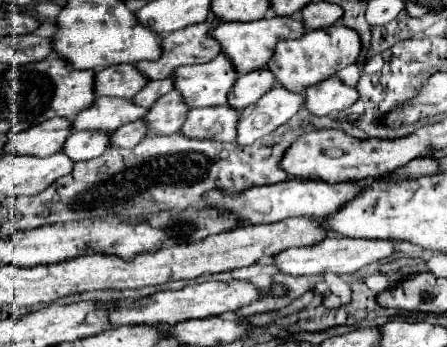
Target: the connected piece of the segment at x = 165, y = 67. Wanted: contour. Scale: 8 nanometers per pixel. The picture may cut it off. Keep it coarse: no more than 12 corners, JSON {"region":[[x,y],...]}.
{"region":[[198,23],[164,35],[160,59],[140,61],[146,79],[166,79],[180,65],[220,55]]}

